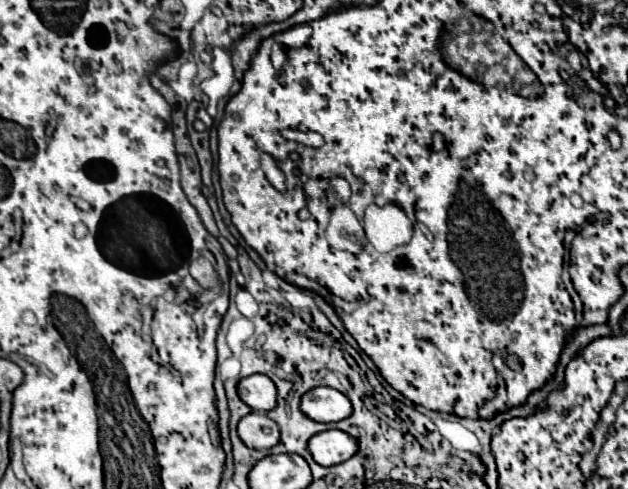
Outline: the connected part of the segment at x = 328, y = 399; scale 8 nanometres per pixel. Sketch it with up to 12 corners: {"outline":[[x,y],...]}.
{"outline":[[332,387],[302,397],[302,413],[320,423],[352,415],[352,403]]}

